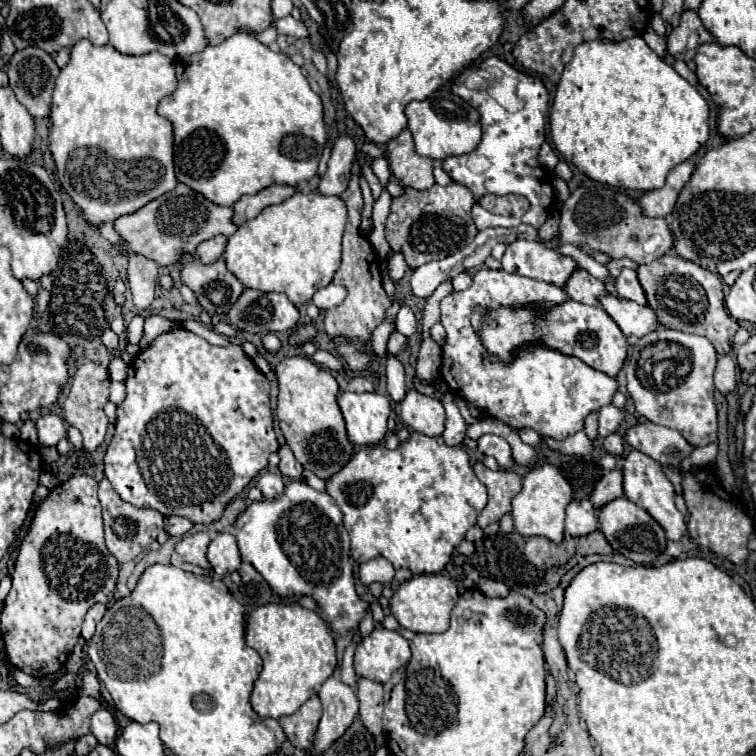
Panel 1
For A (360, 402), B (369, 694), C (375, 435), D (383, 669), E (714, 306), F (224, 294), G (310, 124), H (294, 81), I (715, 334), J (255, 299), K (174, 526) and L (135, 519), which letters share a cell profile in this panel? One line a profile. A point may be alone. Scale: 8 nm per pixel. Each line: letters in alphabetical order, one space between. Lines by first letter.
A C
B
D
E I
F
G H
J
K
L

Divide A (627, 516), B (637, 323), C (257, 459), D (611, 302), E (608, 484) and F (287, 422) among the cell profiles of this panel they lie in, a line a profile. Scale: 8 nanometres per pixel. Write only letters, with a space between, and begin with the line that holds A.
A
B D
C
E
F

